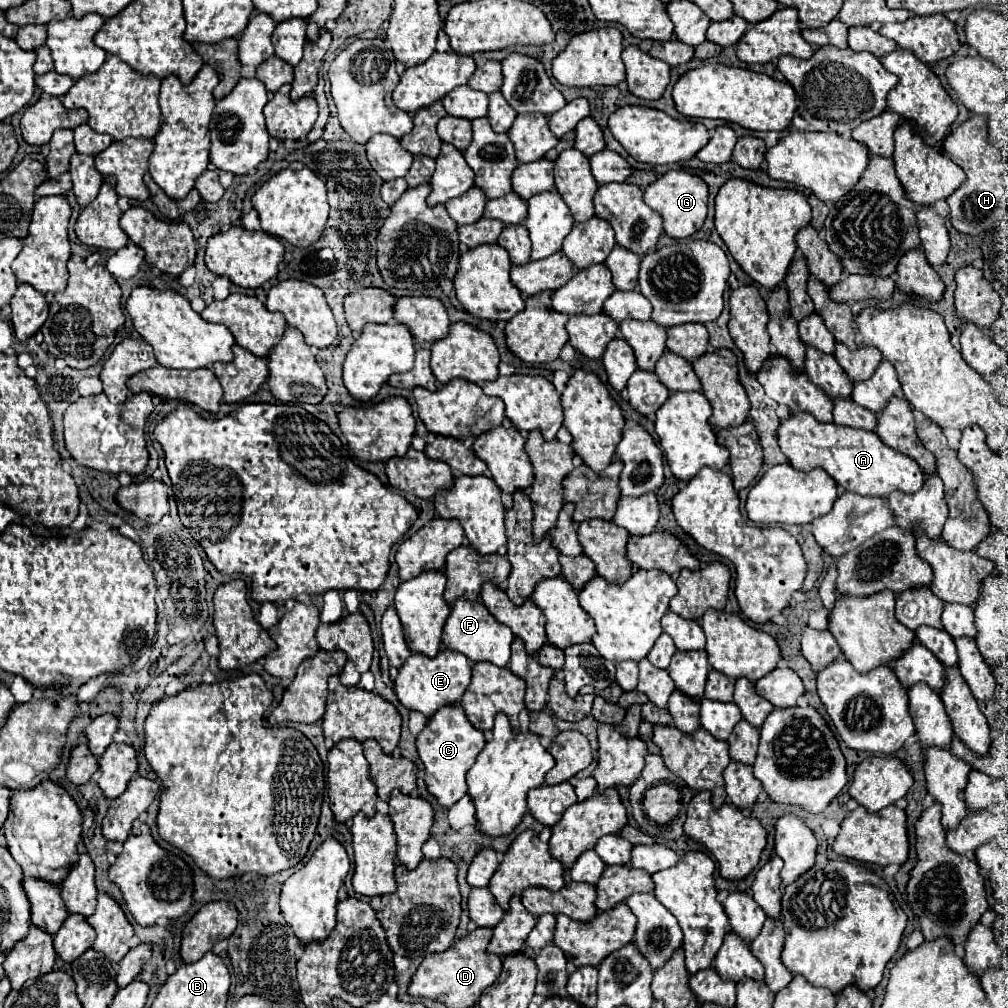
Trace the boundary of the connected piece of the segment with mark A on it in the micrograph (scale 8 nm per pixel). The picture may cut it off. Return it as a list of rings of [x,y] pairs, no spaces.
[[[791,414],[781,422],[779,446],[787,456],[789,464],[797,470],[823,468],[839,486],[849,492],[867,496],[889,496],[893,490],[915,492],[923,484],[923,472],[913,458],[891,450],[875,432],[871,430],[851,430],[851,426],[835,426],[835,422],[819,422],[811,414]]]

